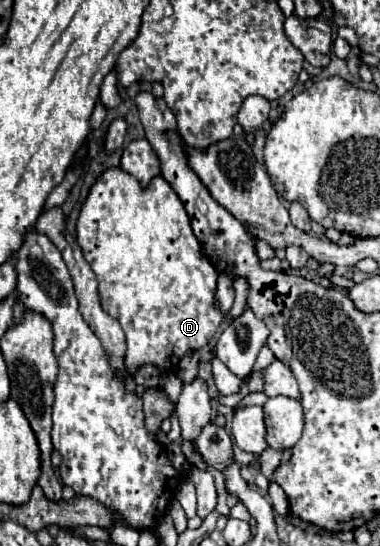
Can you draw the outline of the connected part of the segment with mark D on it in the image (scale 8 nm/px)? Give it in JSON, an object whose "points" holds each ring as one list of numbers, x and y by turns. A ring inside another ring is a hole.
{"points":[[105,170,81,208,77,220,77,243,97,276,101,308,119,320,127,336,125,366,131,374,145,364,159,368,163,374,175,374,179,360,187,352,199,350,213,340,225,318,215,300,219,272,195,238,183,202,163,176,155,176,143,190,137,178,125,170]]}

